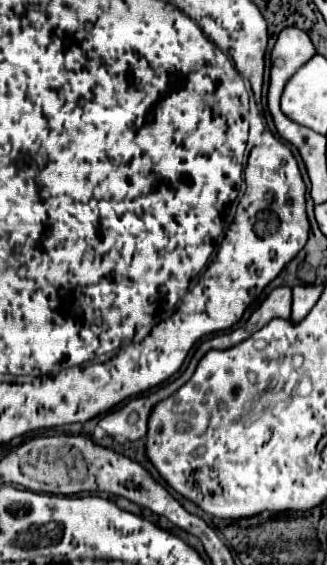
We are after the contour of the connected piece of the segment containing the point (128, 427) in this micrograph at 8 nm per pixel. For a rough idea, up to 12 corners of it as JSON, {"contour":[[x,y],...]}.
{"contour":[[179,380],[111,410],[99,426],[111,436],[139,440],[159,400],[179,388]]}

